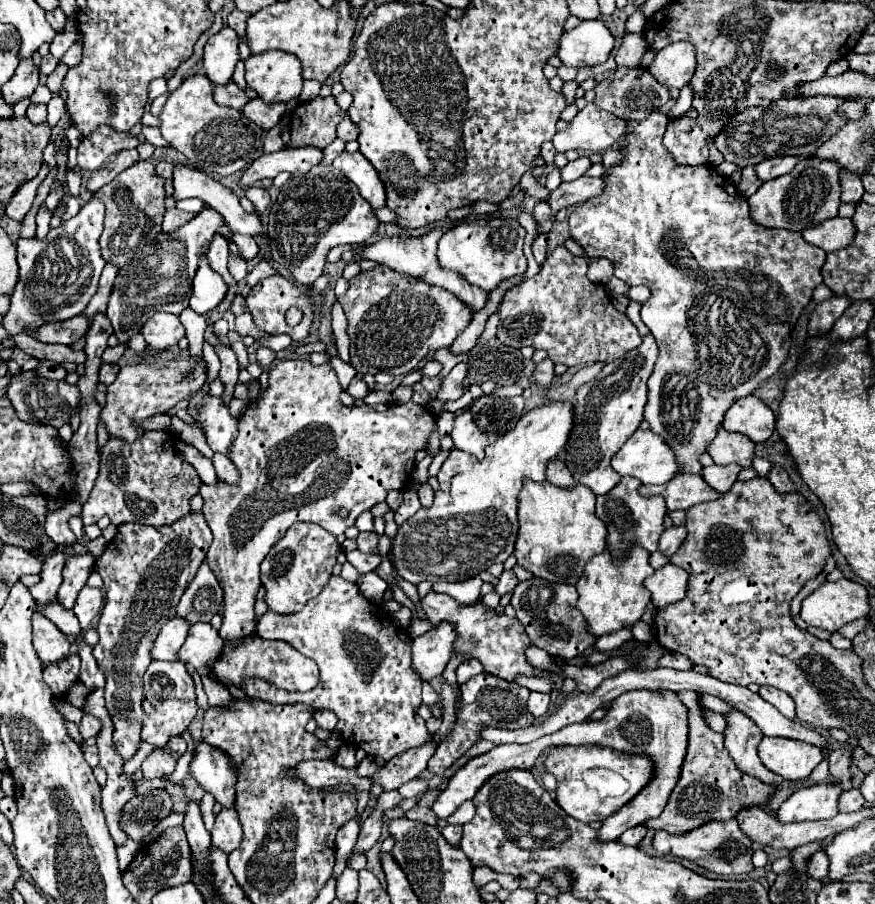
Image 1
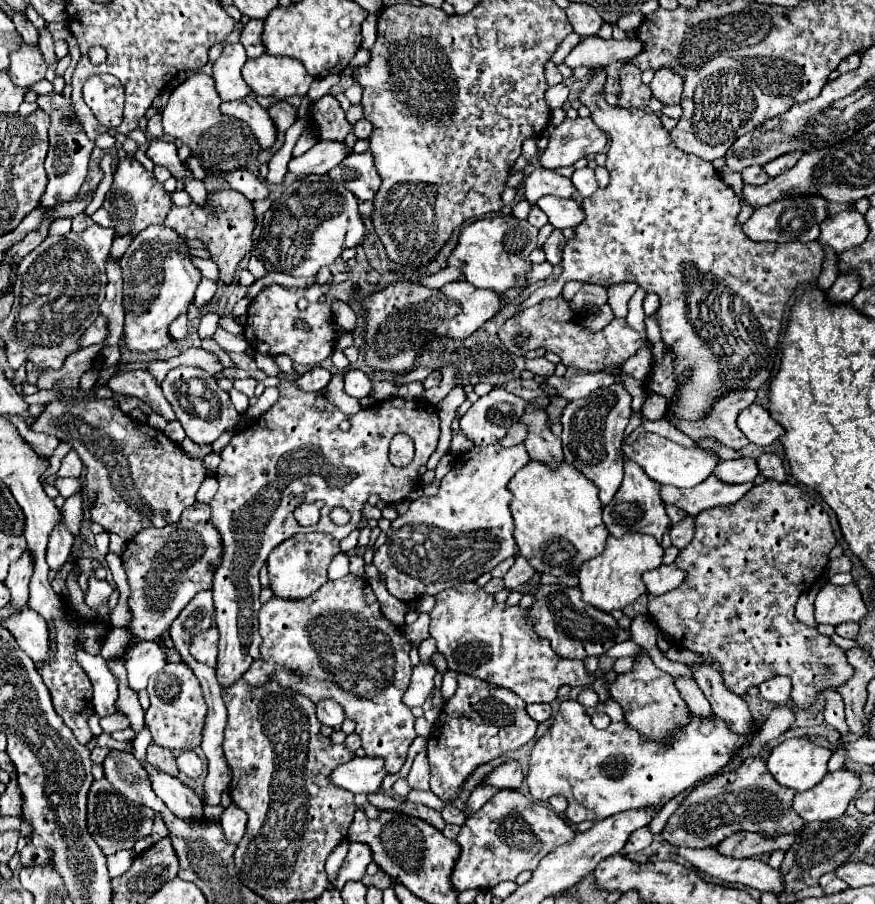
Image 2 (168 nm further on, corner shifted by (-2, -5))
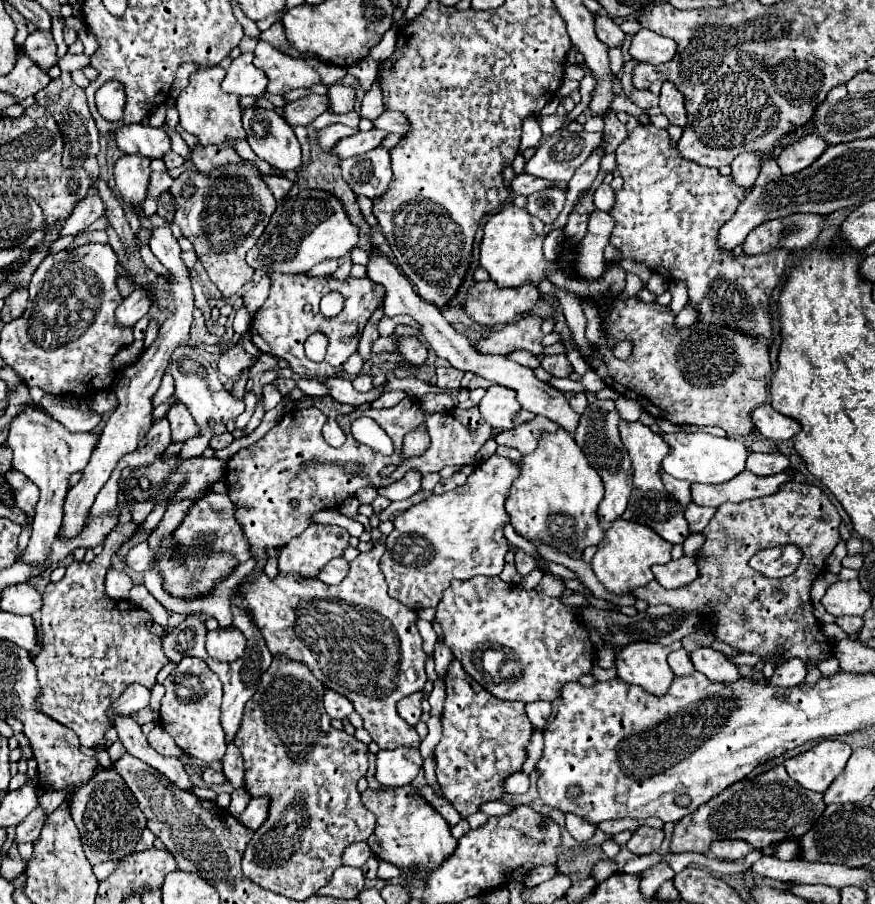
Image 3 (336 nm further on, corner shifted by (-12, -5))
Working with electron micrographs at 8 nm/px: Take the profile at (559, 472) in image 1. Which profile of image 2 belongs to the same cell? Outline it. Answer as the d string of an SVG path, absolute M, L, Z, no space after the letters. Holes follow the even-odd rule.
M533 409L523 413L523 419L519 419L527 427L527 439L525 447L531 459L543 461L551 467L559 465L563 459L561 451L561 439L551 433L549 429L549 415L541 409Z

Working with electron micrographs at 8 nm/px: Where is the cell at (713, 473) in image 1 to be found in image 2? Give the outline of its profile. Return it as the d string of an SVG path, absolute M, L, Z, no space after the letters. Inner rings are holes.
M741 457L731 461L721 461L715 467L715 475L725 483L749 483L759 475L759 469L753 457Z

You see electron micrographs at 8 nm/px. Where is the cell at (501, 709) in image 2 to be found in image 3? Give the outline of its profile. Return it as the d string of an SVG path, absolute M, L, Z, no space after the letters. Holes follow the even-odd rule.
M453 661L445 675L447 699L443 709L443 735L435 747L437 781L447 801L463 815L477 811L481 803L497 801L507 775L521 771L527 747L535 733L525 713L525 703L505 703L485 691L475 679L465 675L461 663Z

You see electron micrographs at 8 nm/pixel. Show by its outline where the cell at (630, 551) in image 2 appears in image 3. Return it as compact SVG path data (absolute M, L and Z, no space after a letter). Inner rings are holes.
M617 519L605 533L605 539L597 545L597 553L593 557L593 571L597 579L603 583L603 587L609 593L615 595L629 595L637 587L645 587L655 579L651 573L651 567L655 563L669 563L671 561L671 549L673 545L661 539L653 529L633 523L633 521L621 521Z

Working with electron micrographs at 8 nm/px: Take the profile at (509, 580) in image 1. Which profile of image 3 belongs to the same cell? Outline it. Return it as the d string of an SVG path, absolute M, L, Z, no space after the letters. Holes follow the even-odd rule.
M517 549L517 551L515 551L515 567L517 567L519 575L525 577L527 573L531 573L531 571L537 567L537 563L533 561L531 555L527 555L527 553L523 553L521 549Z

